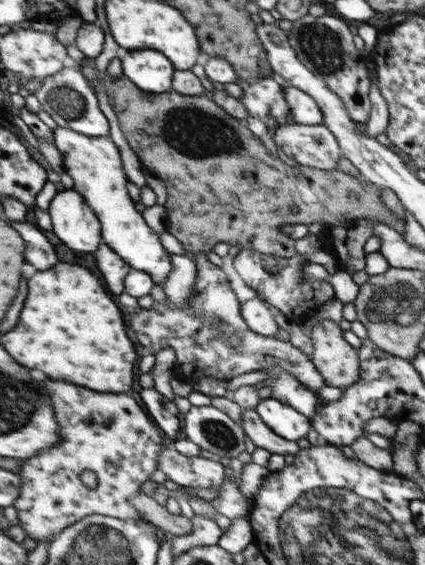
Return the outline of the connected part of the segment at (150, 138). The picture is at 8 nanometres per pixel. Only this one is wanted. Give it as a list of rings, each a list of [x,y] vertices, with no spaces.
[[[85,56],[80,64],[76,64],[85,73],[90,83],[95,87],[102,82],[106,87],[110,105],[116,115],[119,117],[121,128],[131,143],[131,146],[137,151],[140,159],[143,161],[144,167],[150,169],[152,173],[157,175],[158,178],[167,182],[169,198],[164,207],[168,212],[167,231],[176,237],[181,243],[187,253],[194,254],[197,251],[210,251],[214,249],[217,243],[226,242],[231,246],[235,245],[241,250],[252,249],[263,254],[271,256],[290,258],[292,259],[296,252],[296,241],[285,234],[283,227],[288,224],[302,224],[308,226],[310,223],[321,223],[324,227],[332,225],[342,225],[344,222],[351,222],[355,219],[370,218],[372,221],[384,223],[388,227],[395,229],[400,235],[403,234],[404,218],[395,217],[383,203],[379,200],[379,188],[371,185],[369,182],[359,182],[355,177],[343,172],[342,170],[334,169],[330,171],[298,166],[297,168],[284,164],[279,158],[274,157],[266,151],[266,144],[259,138],[253,130],[249,128],[249,124],[240,123],[240,119],[228,115],[218,103],[212,101],[210,95],[204,94],[200,96],[184,96],[174,89],[167,93],[151,93],[140,89],[128,76],[122,74],[118,79],[112,80],[108,72],[98,72],[94,68],[93,58]]]

